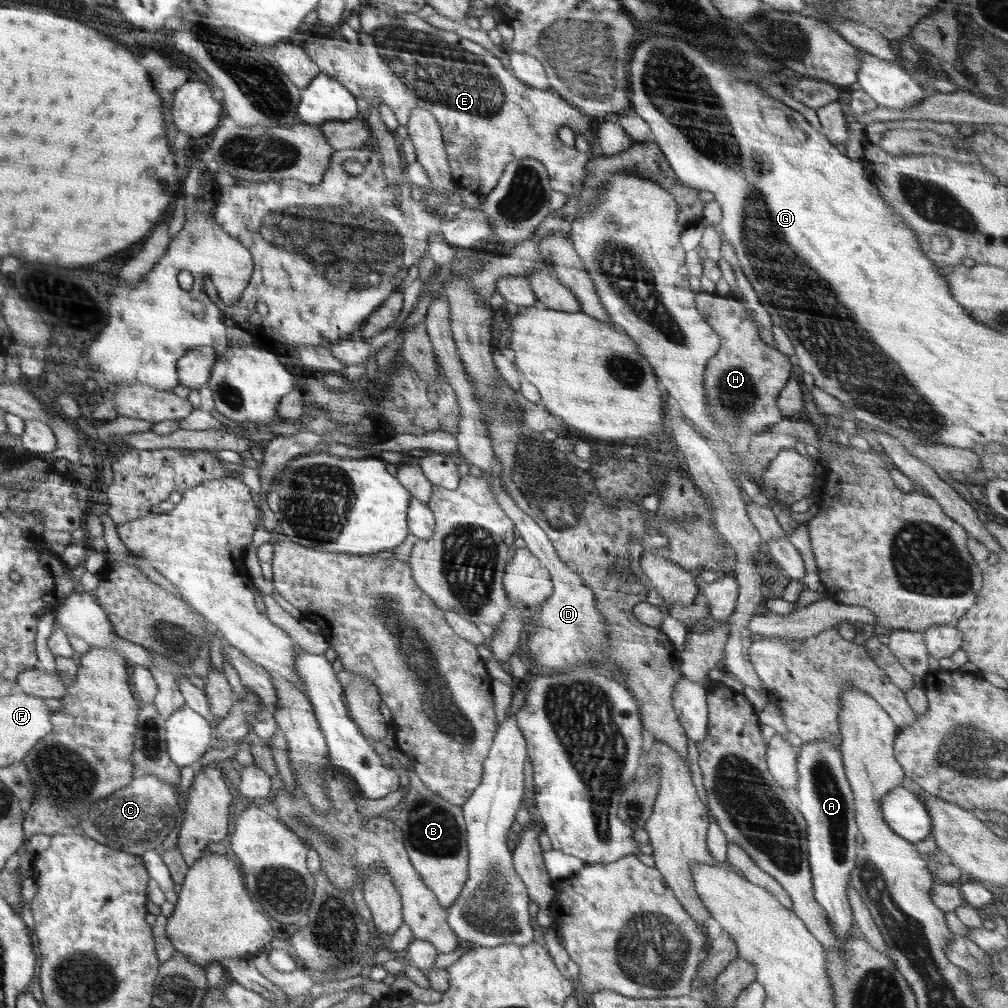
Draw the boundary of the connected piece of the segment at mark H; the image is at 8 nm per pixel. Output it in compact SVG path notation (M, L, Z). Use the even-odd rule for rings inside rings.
M700 291L695 295L695 305L700 316L716 331L720 339L721 347L706 364L703 378L707 409L711 417L715 418L715 424L731 436L751 438L754 434L764 432L769 426L780 422L784 416L779 411L777 398L790 378L792 365L788 356L762 341L757 325L749 318L745 306L735 296Z

